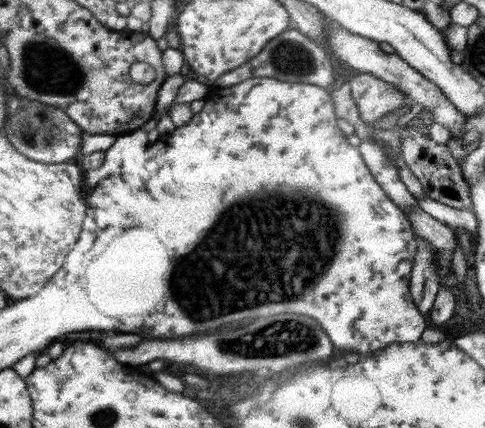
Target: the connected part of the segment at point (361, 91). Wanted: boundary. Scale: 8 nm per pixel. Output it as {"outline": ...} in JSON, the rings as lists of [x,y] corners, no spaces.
{"outline":[[[368,73],[354,76],[346,85],[351,88],[352,99],[356,103],[360,118],[364,122],[376,122],[389,112],[394,112],[394,110],[398,110],[398,108],[409,103],[397,86]]]}

